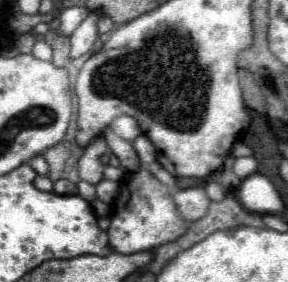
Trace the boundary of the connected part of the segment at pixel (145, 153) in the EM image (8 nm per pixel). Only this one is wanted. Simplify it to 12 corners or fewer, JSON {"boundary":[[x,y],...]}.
{"boundary":[[144,134],[132,142],[142,166],[156,162],[156,150]]}

